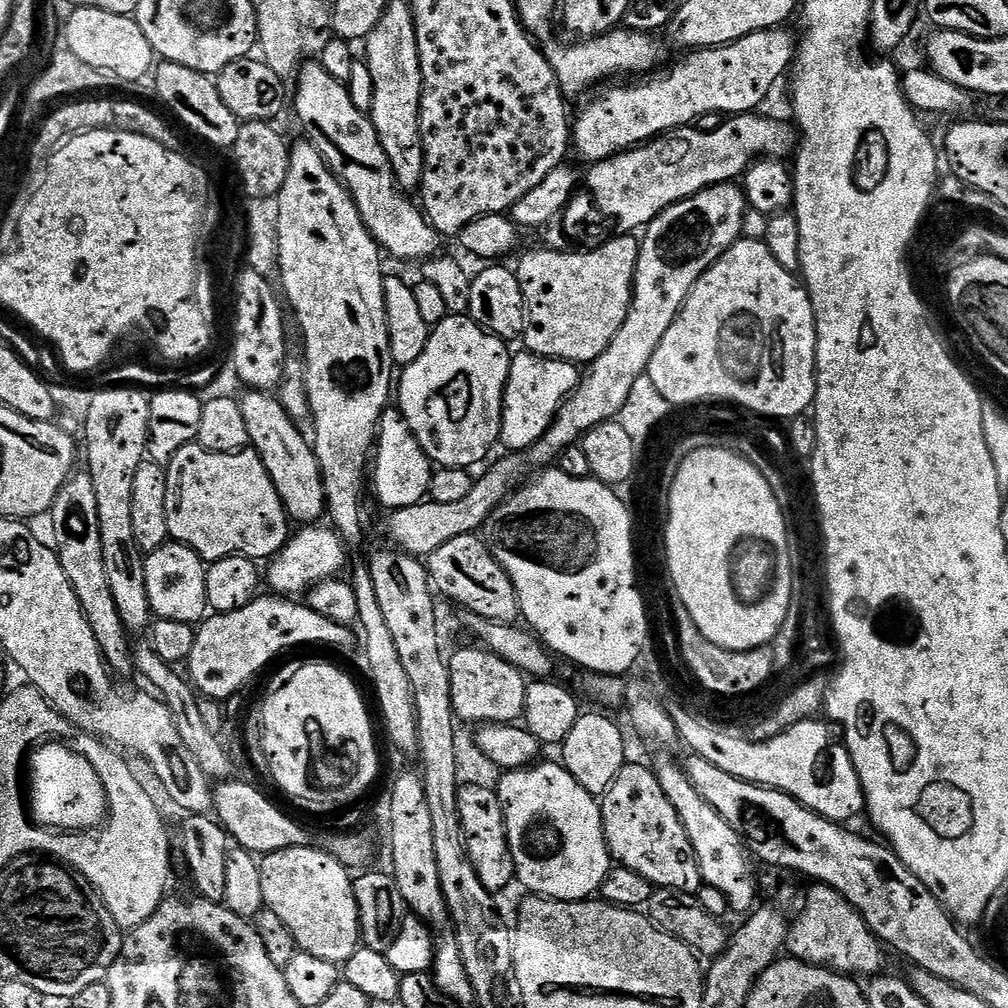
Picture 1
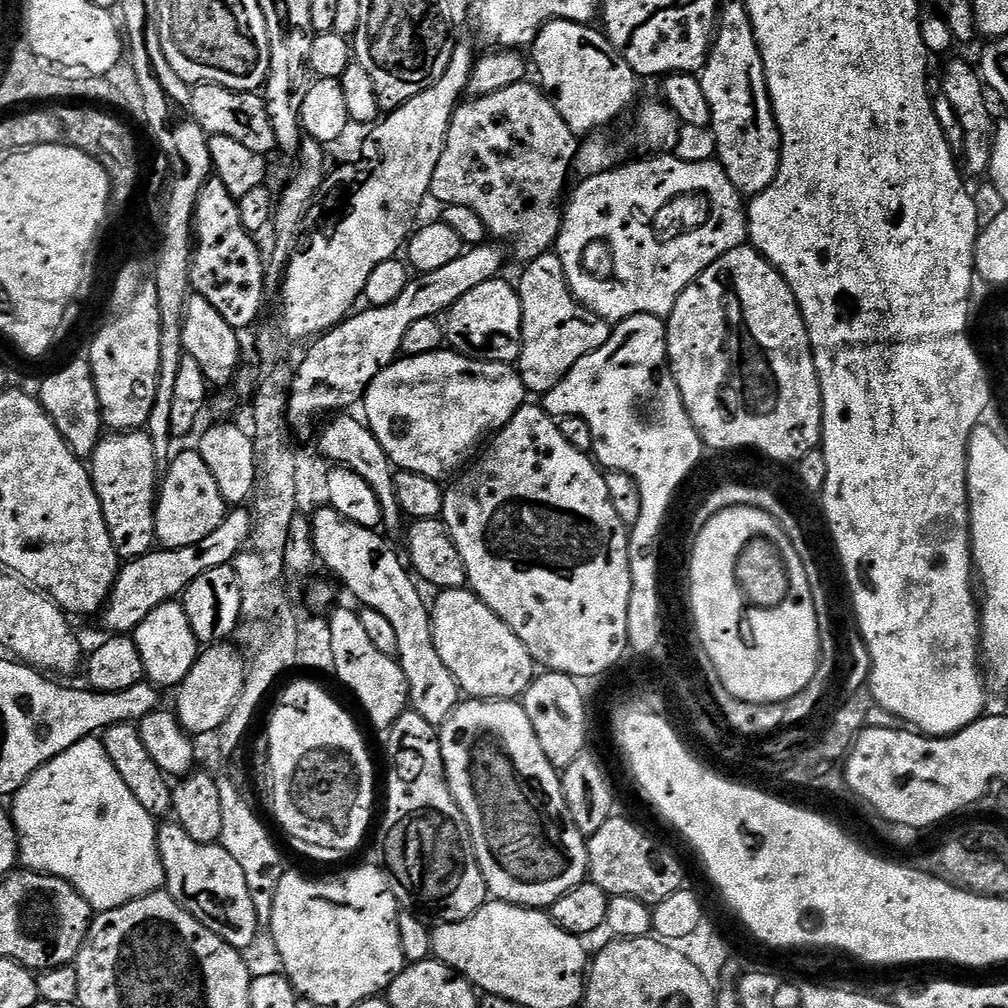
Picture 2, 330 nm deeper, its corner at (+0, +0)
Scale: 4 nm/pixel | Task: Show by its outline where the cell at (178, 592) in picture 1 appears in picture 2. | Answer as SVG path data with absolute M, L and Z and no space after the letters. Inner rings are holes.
M169 602L158 606L158 610L150 610L137 626L134 639L138 654L142 654L145 677L160 690L172 690L180 685L202 651L202 645L190 626L190 618L186 618L186 610L180 602Z

